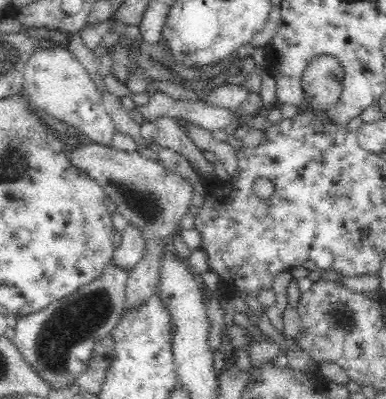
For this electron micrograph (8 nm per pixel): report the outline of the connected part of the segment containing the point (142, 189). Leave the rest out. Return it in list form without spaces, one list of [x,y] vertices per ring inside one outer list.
[[[80,143],[66,150],[70,165],[86,172],[96,181],[117,206],[117,212],[126,218],[130,225],[138,227],[145,242],[145,252],[140,262],[128,273],[125,286],[123,313],[131,314],[147,304],[150,296],[157,292],[161,265],[161,248],[170,245],[170,236],[179,232],[181,218],[190,210],[192,189],[179,176],[165,169],[164,164],[155,164],[136,152],[120,152],[104,148],[96,143]]]

